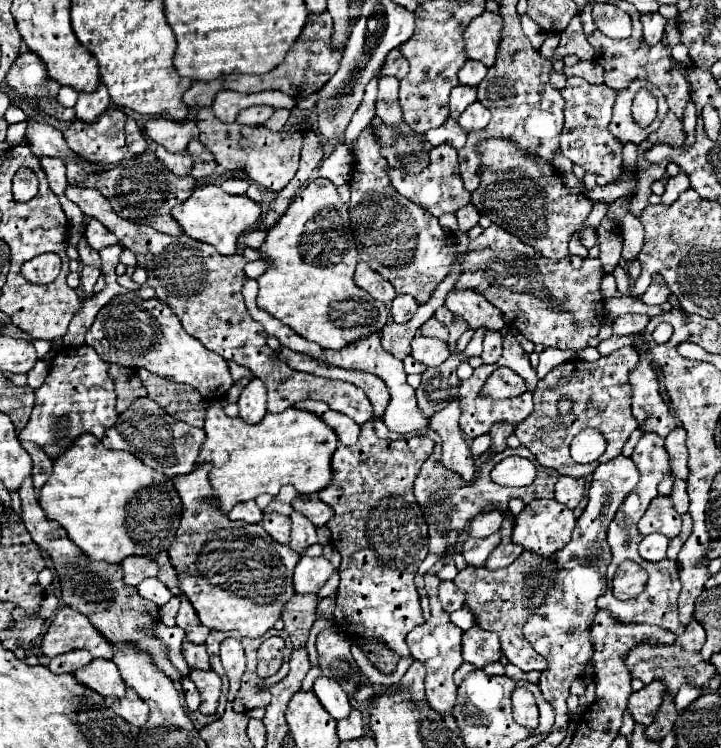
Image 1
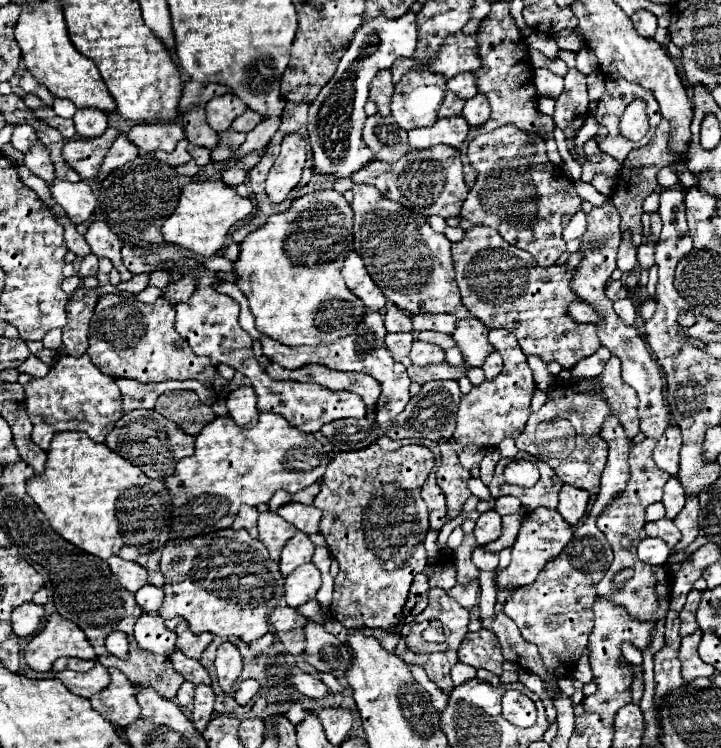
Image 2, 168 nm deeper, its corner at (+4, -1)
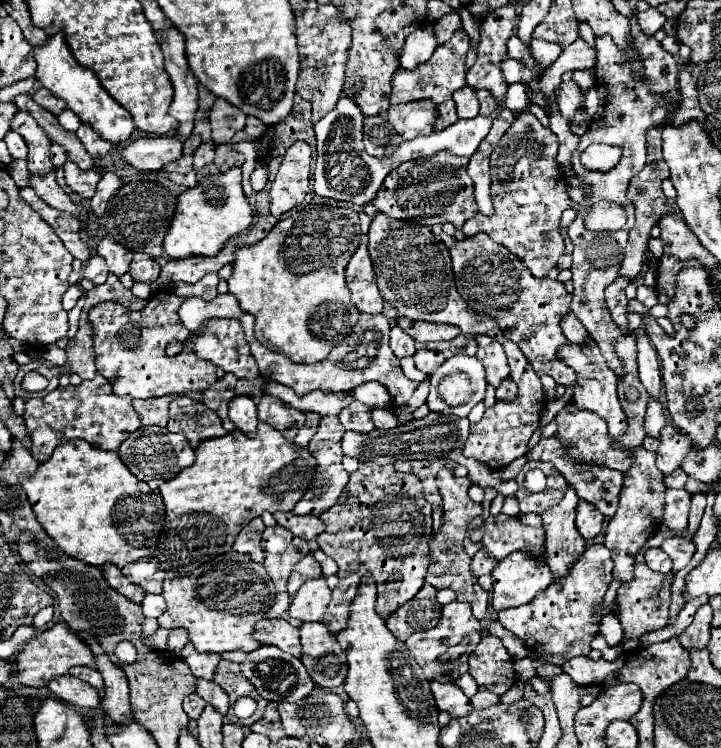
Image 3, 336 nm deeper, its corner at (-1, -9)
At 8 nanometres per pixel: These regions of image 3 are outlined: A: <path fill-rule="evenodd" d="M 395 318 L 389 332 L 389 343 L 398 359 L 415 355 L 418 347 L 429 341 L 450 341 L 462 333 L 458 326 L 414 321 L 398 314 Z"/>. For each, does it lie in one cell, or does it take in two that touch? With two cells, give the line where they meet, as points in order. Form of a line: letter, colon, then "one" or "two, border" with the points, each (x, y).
A: two, border (394, 323), (407, 334), (420, 344)

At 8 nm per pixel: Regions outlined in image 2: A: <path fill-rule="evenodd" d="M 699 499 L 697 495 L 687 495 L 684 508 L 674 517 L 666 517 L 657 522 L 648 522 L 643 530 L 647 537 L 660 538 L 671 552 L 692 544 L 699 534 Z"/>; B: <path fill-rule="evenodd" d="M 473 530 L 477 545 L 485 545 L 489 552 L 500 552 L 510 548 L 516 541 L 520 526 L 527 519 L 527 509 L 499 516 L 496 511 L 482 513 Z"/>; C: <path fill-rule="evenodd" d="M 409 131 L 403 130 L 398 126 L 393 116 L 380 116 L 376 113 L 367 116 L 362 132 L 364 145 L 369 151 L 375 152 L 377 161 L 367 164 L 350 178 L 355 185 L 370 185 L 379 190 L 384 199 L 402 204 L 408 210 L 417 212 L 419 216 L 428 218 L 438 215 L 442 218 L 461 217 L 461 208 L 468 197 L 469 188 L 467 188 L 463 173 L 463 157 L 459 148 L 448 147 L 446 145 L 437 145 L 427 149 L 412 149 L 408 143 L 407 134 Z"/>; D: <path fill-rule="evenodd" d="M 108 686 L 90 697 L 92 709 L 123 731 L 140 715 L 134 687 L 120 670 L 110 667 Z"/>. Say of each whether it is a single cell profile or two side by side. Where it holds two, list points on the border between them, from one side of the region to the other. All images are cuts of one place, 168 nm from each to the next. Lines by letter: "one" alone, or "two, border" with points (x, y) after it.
A: two, border (673, 519), (680, 533), (680, 538), (675, 548)
B: two, border (501, 516), (502, 532), (497, 539), (485, 545)
C: two, border (412, 149), (395, 161), (377, 161)
D: one

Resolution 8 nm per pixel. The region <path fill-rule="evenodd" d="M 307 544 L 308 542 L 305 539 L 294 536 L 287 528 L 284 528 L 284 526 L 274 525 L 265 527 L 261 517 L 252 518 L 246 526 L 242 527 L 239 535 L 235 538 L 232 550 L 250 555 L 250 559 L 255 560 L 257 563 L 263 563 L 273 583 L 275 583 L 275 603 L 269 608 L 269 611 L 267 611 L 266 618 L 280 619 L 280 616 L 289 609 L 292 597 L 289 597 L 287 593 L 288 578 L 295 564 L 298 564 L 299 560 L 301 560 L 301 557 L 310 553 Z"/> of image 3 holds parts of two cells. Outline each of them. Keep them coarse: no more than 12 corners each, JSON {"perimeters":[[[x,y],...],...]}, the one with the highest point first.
{"perimeters":[[[252,518],[235,538],[232,550],[263,563],[263,519]],[[284,526],[265,527],[263,565],[276,589],[266,618],[289,609],[288,578],[310,553]]]}

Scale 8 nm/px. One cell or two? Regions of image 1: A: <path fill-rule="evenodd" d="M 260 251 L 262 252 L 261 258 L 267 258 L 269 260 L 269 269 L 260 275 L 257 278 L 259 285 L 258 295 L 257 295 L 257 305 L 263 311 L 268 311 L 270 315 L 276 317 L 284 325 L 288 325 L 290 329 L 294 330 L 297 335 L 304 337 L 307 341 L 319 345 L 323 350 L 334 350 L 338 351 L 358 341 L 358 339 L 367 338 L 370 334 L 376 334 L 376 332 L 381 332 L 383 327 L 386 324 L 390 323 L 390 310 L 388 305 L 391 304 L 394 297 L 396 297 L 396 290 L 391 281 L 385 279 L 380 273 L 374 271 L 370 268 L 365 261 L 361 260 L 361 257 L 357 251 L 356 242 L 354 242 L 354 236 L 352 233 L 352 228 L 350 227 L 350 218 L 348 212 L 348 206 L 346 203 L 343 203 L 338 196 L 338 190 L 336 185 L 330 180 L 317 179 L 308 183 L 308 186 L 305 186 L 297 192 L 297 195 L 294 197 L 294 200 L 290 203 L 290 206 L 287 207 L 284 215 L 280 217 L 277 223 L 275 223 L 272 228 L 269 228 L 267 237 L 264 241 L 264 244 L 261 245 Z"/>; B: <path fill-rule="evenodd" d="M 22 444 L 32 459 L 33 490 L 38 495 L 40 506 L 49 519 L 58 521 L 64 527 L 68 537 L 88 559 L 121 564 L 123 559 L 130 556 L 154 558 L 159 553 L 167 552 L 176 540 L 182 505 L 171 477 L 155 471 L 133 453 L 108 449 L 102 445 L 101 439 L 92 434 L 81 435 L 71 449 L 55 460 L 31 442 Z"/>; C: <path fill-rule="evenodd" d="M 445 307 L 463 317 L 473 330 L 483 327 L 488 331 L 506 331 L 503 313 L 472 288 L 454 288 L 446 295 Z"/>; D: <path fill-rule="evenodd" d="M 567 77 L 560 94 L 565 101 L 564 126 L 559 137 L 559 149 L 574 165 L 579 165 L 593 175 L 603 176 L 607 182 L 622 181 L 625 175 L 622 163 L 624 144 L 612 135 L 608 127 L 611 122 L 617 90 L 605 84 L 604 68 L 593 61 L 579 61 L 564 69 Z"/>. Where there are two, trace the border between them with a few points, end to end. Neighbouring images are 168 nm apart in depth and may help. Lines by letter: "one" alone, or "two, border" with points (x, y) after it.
A: two, border (361, 260), (355, 266), (353, 280), (374, 298), (387, 305)
B: two, border (53, 460), (51, 475), (43, 483), (38, 494)
C: one
D: two, border (567, 78), (575, 75), (594, 84), (604, 83)

